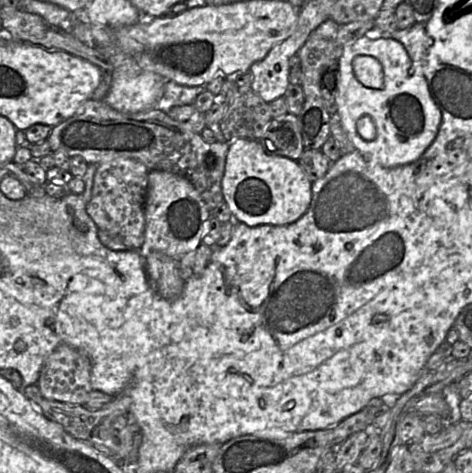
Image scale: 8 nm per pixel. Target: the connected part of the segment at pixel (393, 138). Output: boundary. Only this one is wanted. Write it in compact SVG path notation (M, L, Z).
M361 36L342 46L338 59L339 85L337 117L355 149L369 161L397 167L418 161L436 140L441 125L441 112L433 101L427 81L416 71L405 47L396 39Z

